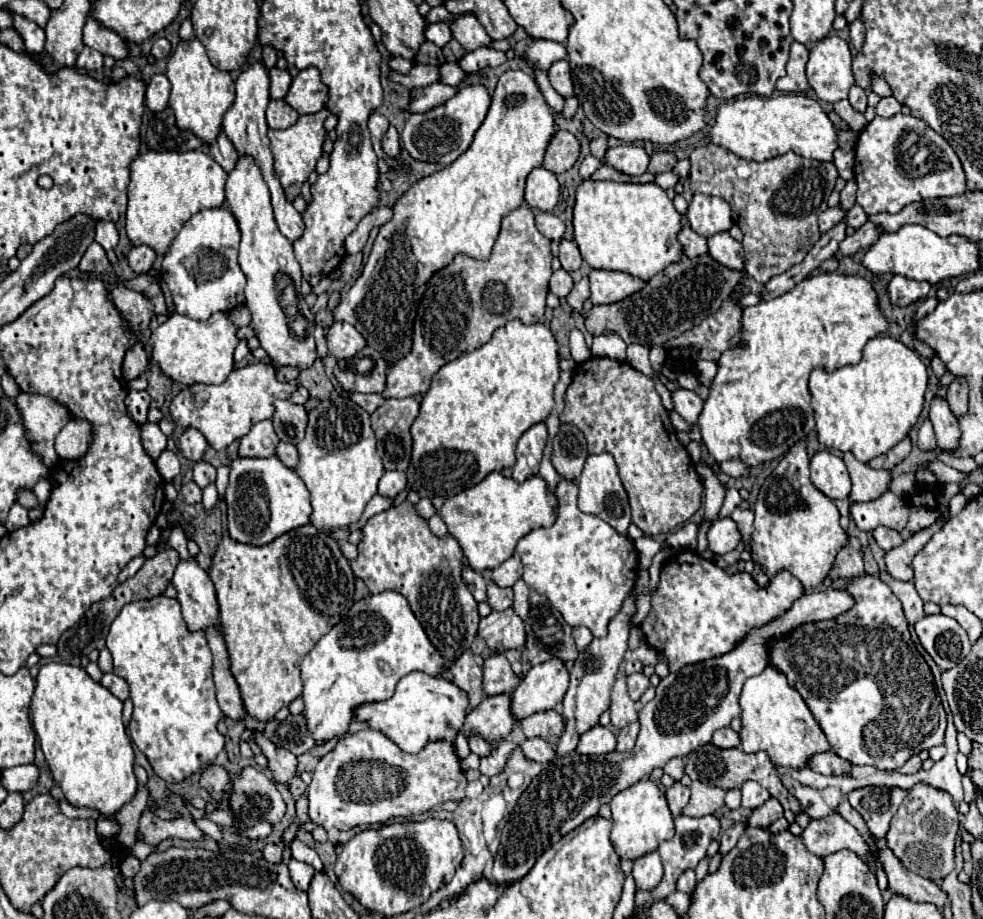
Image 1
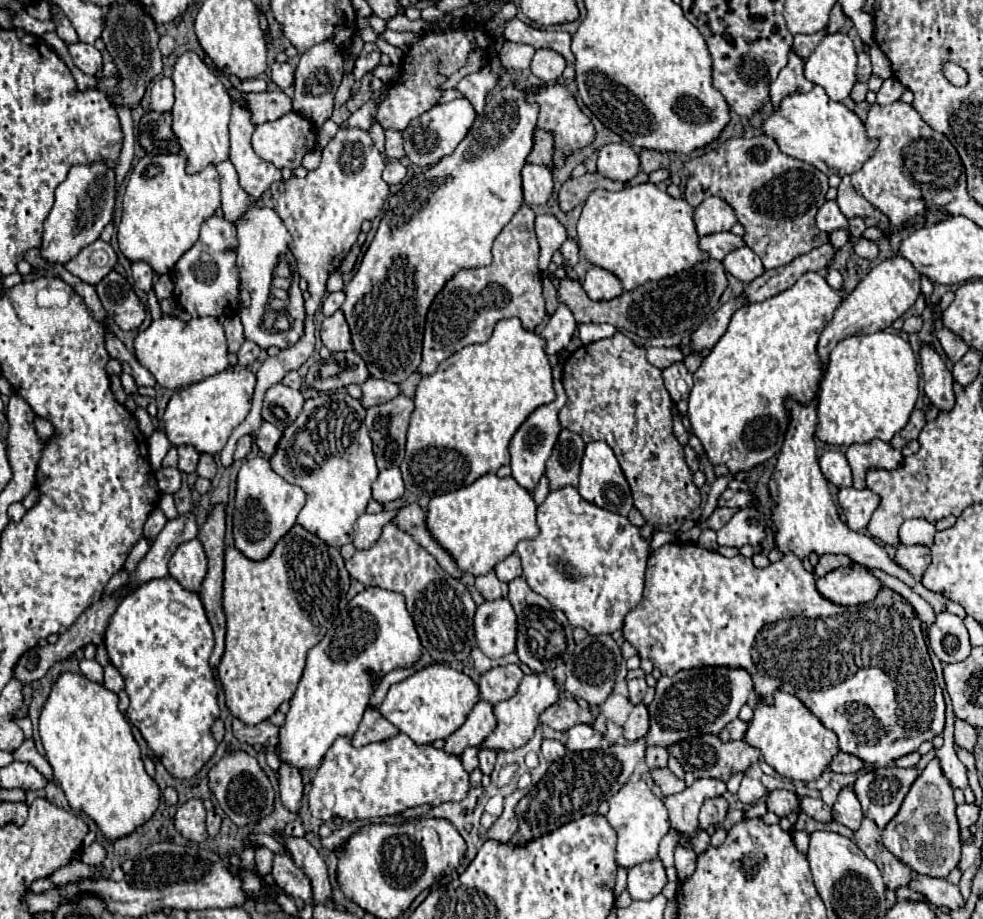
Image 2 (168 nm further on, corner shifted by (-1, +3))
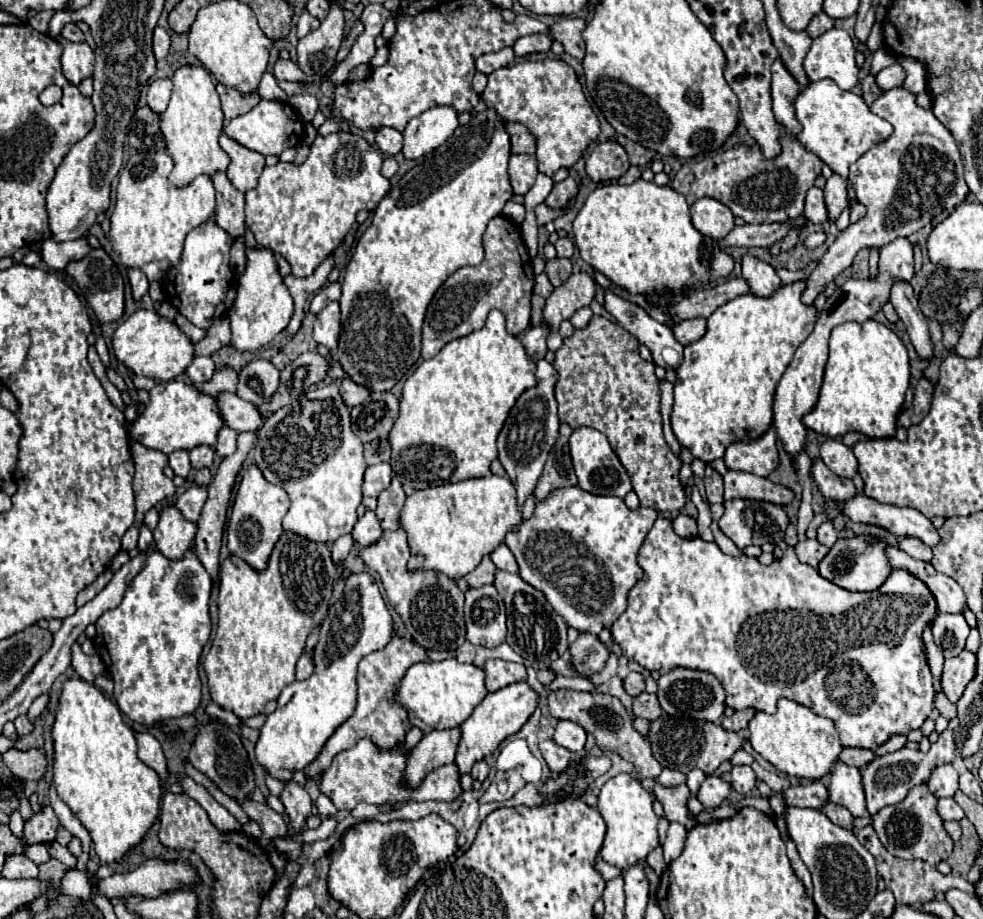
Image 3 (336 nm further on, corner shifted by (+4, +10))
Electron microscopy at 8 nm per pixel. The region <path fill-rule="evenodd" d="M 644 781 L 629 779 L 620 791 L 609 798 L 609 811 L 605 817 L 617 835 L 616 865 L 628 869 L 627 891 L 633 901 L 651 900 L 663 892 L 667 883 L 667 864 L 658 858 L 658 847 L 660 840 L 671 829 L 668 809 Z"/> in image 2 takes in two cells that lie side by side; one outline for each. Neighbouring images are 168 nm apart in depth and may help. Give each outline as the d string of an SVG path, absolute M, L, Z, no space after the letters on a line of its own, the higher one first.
M629 779L612 798L609 798L607 818L617 835L615 860L616 865L632 868L636 864L658 858L660 840L671 829L669 814L664 801L652 794L645 780Z
M655 858L628 869L627 891L633 901L651 900L663 892L667 883L665 866L665 861Z

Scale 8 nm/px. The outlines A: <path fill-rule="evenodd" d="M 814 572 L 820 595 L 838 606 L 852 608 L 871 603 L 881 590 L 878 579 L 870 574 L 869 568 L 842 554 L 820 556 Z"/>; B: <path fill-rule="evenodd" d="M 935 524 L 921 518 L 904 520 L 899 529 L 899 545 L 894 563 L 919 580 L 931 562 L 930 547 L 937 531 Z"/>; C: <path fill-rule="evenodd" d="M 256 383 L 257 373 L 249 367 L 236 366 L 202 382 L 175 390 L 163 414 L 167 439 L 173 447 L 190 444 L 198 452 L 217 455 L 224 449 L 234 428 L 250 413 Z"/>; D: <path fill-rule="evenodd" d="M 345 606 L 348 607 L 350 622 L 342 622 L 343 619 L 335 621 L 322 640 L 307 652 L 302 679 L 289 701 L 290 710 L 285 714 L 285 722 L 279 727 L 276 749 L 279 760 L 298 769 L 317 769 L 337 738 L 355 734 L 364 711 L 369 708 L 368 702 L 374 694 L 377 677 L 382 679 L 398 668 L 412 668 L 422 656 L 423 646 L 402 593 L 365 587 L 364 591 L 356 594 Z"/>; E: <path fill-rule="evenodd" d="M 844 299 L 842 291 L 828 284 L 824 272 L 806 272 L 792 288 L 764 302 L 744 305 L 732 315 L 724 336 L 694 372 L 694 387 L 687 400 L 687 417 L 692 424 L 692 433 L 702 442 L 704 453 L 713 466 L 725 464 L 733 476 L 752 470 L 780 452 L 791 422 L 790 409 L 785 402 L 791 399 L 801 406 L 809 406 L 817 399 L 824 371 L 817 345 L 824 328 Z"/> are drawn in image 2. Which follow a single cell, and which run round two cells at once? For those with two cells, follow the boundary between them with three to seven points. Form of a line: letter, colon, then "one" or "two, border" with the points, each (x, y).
A: two, border (855, 563), (846, 567), (838, 567), (816, 577)
B: two, border (899, 543), (919, 543), (929, 547)
C: one
D: one
E: one

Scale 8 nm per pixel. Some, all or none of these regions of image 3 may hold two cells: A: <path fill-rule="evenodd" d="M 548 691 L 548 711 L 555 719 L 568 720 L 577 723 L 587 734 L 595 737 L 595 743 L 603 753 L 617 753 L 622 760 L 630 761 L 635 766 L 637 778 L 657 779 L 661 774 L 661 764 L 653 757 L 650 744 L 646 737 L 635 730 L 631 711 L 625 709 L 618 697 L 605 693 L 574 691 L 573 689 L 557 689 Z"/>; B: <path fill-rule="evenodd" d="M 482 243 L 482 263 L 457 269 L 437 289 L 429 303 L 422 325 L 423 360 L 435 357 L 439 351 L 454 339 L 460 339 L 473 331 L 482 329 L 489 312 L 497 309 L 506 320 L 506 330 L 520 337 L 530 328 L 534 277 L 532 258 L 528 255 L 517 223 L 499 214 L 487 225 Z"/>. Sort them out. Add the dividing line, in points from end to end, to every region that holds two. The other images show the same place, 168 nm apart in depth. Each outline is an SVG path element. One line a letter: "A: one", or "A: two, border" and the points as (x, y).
A: one
B: one

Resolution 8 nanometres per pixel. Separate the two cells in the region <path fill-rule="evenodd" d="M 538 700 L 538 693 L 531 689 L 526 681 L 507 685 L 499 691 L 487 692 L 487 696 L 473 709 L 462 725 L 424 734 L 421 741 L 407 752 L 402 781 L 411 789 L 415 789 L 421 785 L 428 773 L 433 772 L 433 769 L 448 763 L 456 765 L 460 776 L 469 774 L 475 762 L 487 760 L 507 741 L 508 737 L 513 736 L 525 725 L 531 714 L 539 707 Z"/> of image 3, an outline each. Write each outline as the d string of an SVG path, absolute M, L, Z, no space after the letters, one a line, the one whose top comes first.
M526 681L507 685L499 691L487 692L487 696L459 726L461 737L454 760L459 775L469 774L475 762L487 760L507 741L508 737L517 733L539 707L538 700L538 693L531 689Z
M459 727L424 734L421 741L407 752L402 780L404 784L415 789L421 785L428 773L433 772L433 769L454 763L460 737Z

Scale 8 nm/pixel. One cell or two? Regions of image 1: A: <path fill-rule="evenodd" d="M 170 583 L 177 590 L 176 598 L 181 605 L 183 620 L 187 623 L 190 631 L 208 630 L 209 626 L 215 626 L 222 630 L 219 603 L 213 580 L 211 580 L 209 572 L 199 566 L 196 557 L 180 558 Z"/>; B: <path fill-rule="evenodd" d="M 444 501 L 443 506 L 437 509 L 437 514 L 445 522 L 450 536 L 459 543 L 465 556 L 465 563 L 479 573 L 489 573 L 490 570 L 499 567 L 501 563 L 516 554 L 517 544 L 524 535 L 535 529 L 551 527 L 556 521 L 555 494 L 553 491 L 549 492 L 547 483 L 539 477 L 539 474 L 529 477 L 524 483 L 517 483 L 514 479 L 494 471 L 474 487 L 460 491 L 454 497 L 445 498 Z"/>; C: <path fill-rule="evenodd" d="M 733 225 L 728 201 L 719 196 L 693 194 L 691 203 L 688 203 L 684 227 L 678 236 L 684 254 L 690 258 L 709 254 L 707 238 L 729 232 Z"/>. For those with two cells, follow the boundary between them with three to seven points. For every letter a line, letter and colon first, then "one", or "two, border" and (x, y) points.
A: one
B: one
C: two, border (685, 221), (695, 230), (706, 238)

